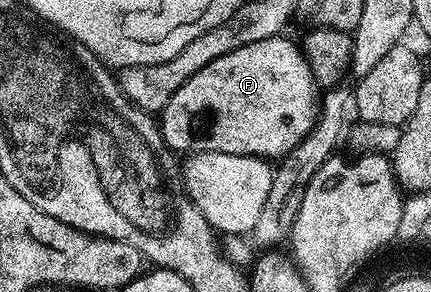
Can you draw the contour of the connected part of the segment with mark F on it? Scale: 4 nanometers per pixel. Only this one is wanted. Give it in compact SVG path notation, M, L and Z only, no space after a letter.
M284 37L267 38L266 40L258 40L255 44L246 44L242 48L234 48L234 52L226 52L226 56L218 56L218 60L210 60L210 64L206 64L206 68L202 68L202 72L194 72L194 76L190 76L190 80L186 80L186 84L182 84L182 88L178 88L178 92L174 92L174 96L170 96L170 100L164 105L164 109L159 115L160 134L164 138L164 143L166 143L168 149L173 152L188 150L184 152L195 152L197 154L205 154L206 152L245 154L251 158L265 160L279 160L290 153L311 132L312 125L317 120L318 87L310 64L304 58L303 49L297 43L295 46L290 39Z

